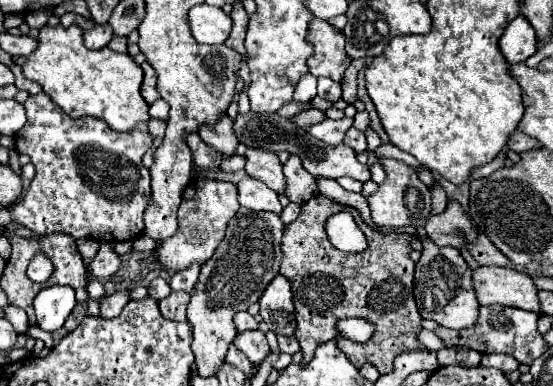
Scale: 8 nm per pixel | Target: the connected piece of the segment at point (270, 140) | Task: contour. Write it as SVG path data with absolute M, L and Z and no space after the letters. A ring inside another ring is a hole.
M248 112L244 116L238 114L238 118L242 118L242 126L252 126L252 148L262 148L262 150L270 150L270 152L288 150L290 154L298 154L302 158L304 168L314 176L324 176L324 178L334 178L334 180L340 176L350 176L360 182L370 180L370 168L366 164L360 164L356 158L356 152L352 152L352 148L348 148L344 144L338 144L338 146L324 144L324 142L316 140L314 136L310 136L308 130L294 126L288 118L282 118L278 114Z

